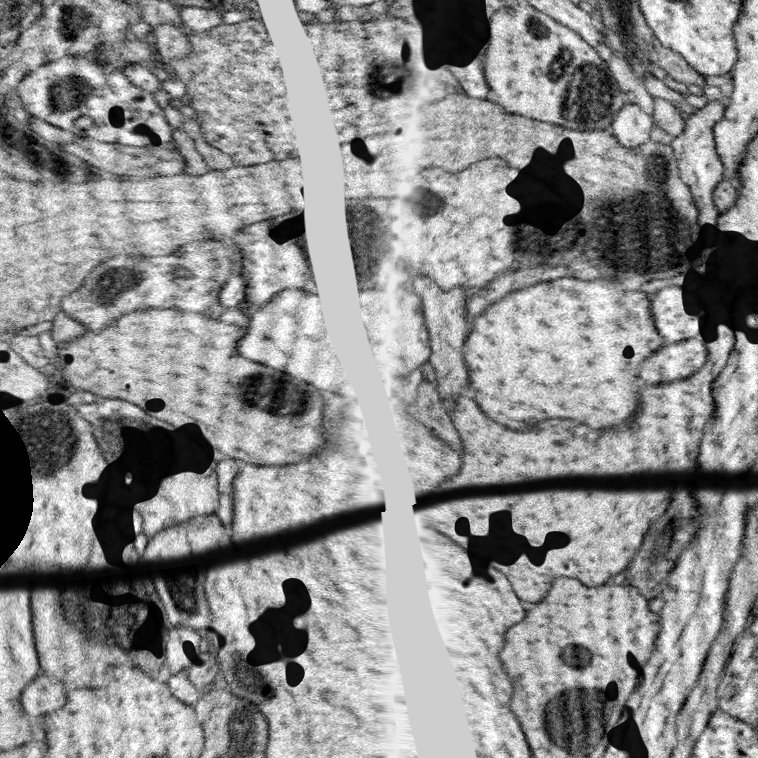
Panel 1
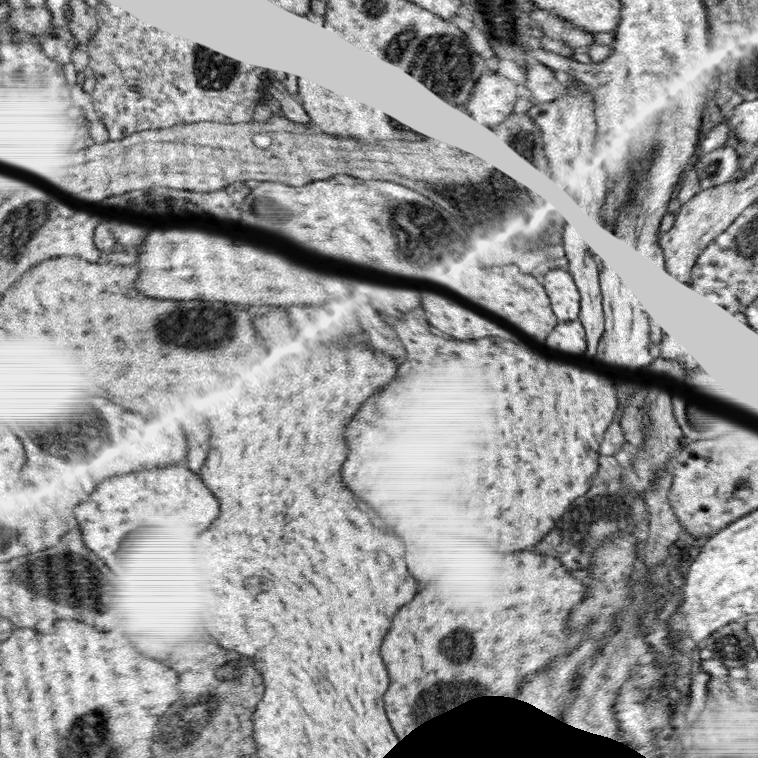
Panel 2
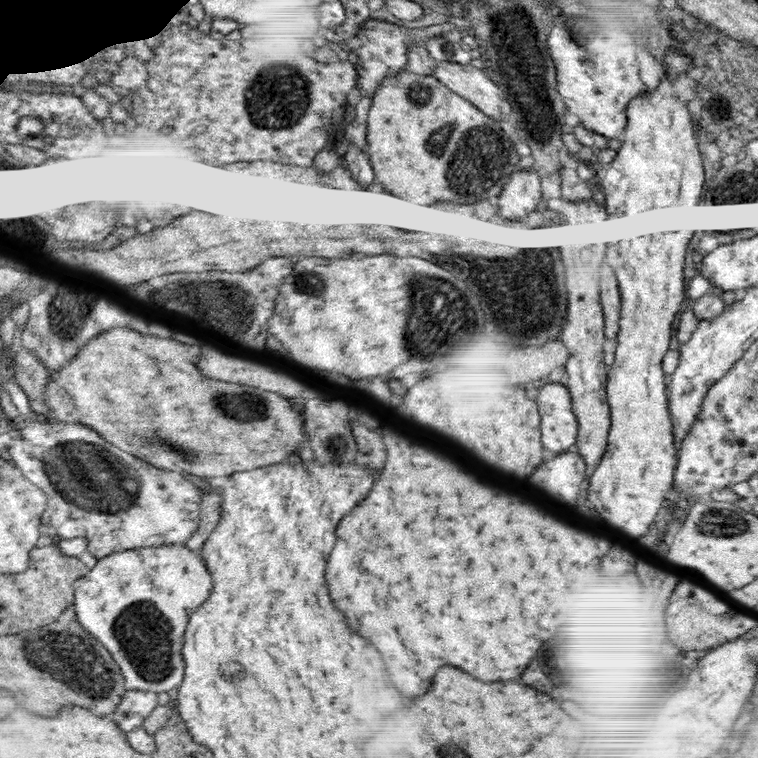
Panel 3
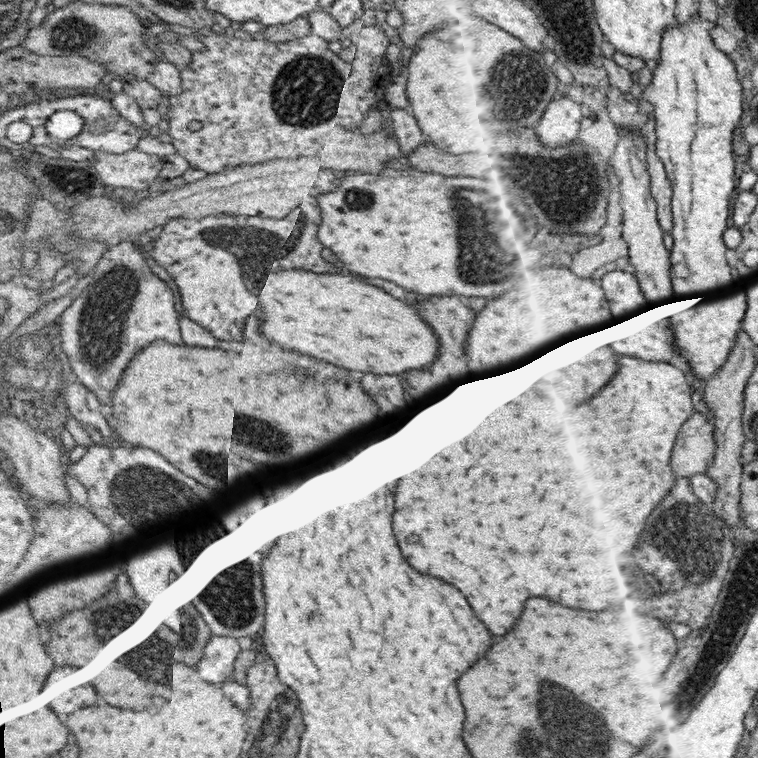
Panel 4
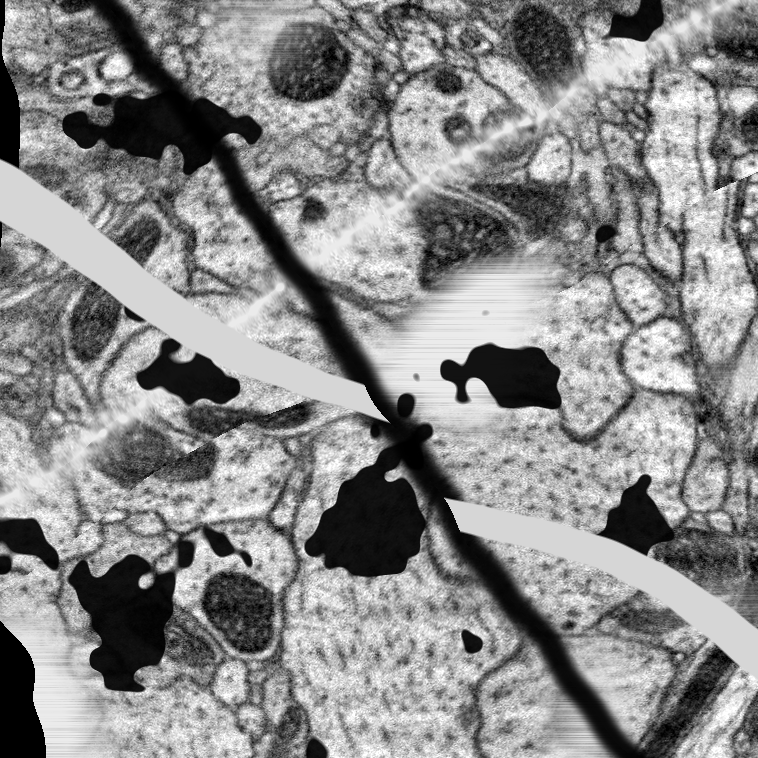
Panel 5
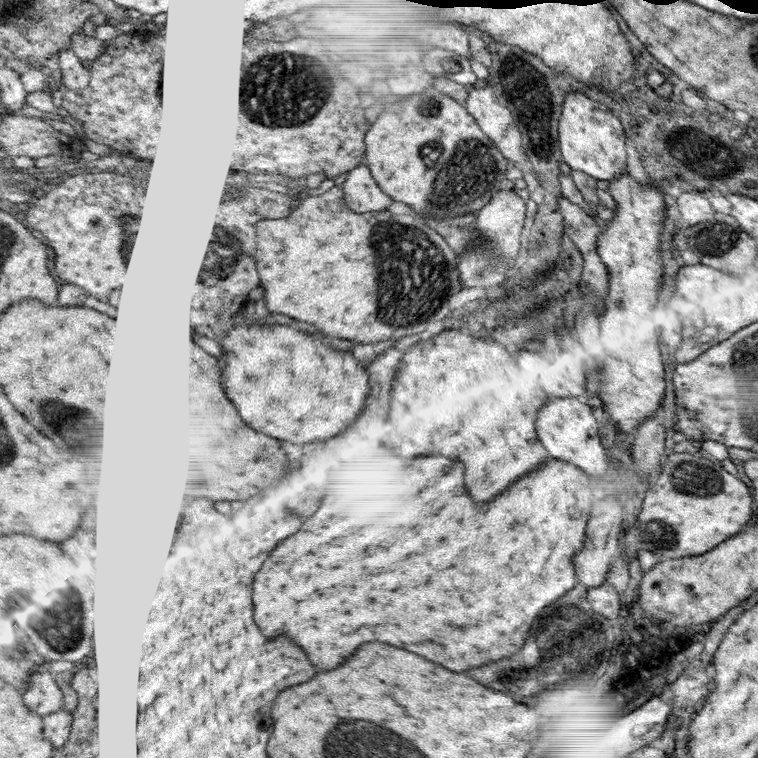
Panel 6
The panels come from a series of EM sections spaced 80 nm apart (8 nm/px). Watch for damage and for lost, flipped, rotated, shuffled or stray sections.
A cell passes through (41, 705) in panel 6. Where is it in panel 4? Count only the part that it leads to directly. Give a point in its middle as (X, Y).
(218, 667)

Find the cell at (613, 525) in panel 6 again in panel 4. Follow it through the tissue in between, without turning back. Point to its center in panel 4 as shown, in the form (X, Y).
(695, 450)

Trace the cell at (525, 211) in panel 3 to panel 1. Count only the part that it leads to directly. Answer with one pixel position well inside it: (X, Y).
(633, 125)

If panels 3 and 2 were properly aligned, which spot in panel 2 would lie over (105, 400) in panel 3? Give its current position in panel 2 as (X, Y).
(58, 337)

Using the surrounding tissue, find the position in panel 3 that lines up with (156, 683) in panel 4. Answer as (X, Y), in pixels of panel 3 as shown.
(82, 697)

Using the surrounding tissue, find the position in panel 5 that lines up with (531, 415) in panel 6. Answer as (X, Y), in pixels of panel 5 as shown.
(622, 353)

